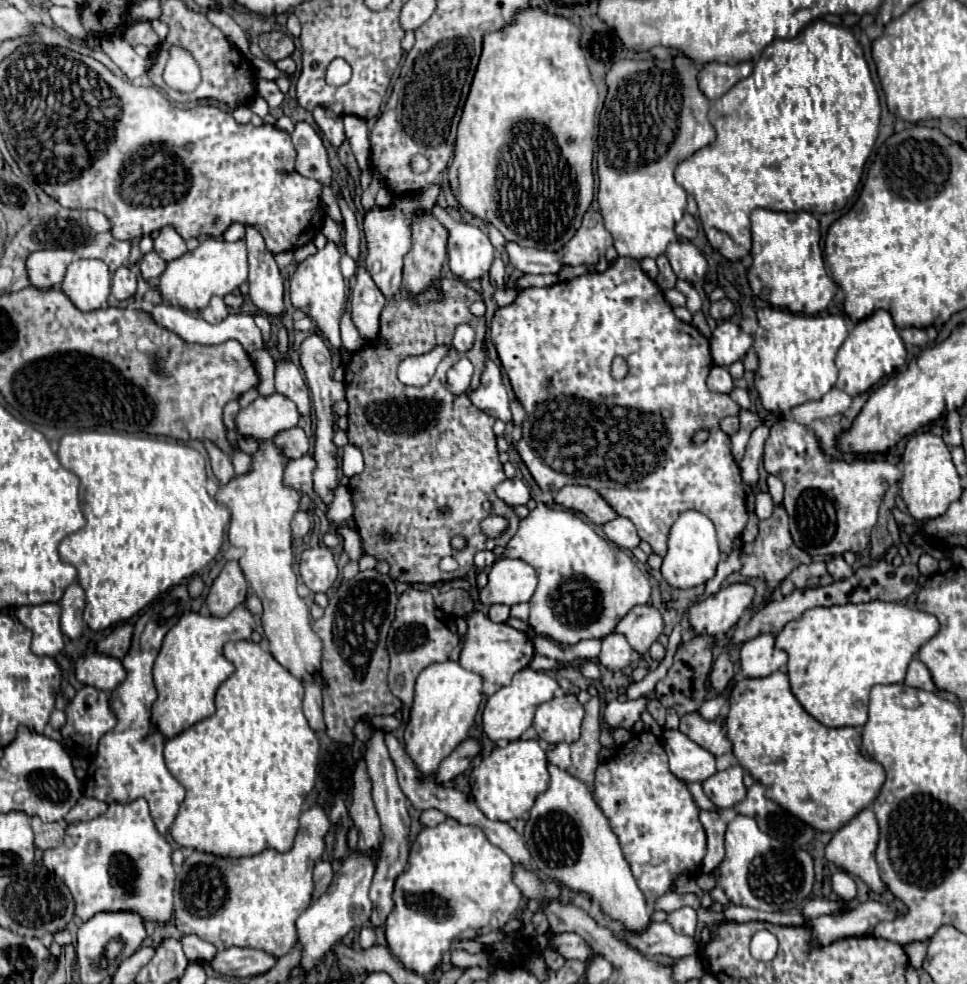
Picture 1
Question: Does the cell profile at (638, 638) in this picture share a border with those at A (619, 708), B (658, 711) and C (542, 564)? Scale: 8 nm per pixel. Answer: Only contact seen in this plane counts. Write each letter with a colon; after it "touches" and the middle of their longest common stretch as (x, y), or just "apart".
A: apart
B: apart
C: touches (629, 611)

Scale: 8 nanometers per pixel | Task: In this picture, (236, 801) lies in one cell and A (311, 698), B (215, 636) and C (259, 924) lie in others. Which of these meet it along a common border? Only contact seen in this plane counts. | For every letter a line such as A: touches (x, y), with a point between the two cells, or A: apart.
A: touches (303, 711)
B: touches (218, 686)
C: touches (258, 852)

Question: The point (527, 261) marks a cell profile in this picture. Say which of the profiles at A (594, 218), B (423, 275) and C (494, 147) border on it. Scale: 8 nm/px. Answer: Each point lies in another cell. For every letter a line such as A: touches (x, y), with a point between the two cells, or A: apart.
A: touches (561, 258)
B: apart
C: touches (533, 247)

